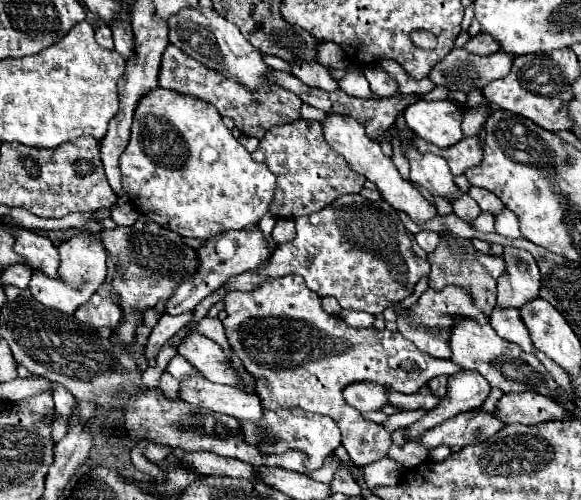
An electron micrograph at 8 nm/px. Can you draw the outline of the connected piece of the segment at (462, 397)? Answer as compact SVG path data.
M461 370L453 376L449 376L449 382L447 382L447 394L445 398L439 402L439 406L435 406L433 410L429 410L421 420L417 420L415 424L411 424L407 428L407 436L405 432L397 430L391 434L393 438L393 444L397 446L403 446L405 442L417 442L417 438L421 438L421 434L425 430L431 430L433 426L441 424L443 420L449 420L453 418L455 414L459 412L467 412L467 410L473 410L473 408L479 408L485 398L489 394L489 384L487 380L477 374L477 372L467 372L467 370Z

